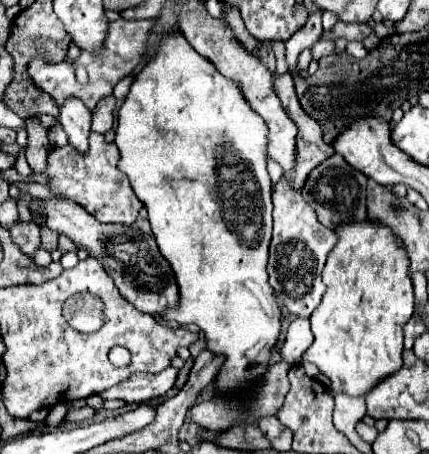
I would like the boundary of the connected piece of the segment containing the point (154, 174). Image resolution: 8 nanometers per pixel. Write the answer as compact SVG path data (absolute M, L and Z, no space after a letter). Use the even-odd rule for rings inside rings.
M172 31L168 39L160 41L150 63L134 77L124 105L118 111L118 169L128 177L136 197L148 209L148 221L152 225L152 233L156 237L160 253L172 265L176 283L180 287L178 309L166 315L166 321L198 325L208 339L208 349L226 355L226 363L218 373L218 391L222 393L242 391L262 377L268 367L270 349L276 345L280 333L280 309L276 305L274 291L268 285L266 273L268 241L271 241L273 231L273 203L271 180L267 171L266 143L266 125L250 107L238 83L224 77L212 61L198 55L198 51L194 51L194 47L184 39L180 31ZM224 143L240 145L240 159L252 166L260 197L264 201L264 219L262 229L258 231L260 237L252 245L244 243L238 233L230 231L226 221L222 219L216 189L216 165L220 161L220 157L216 157L216 147Z

